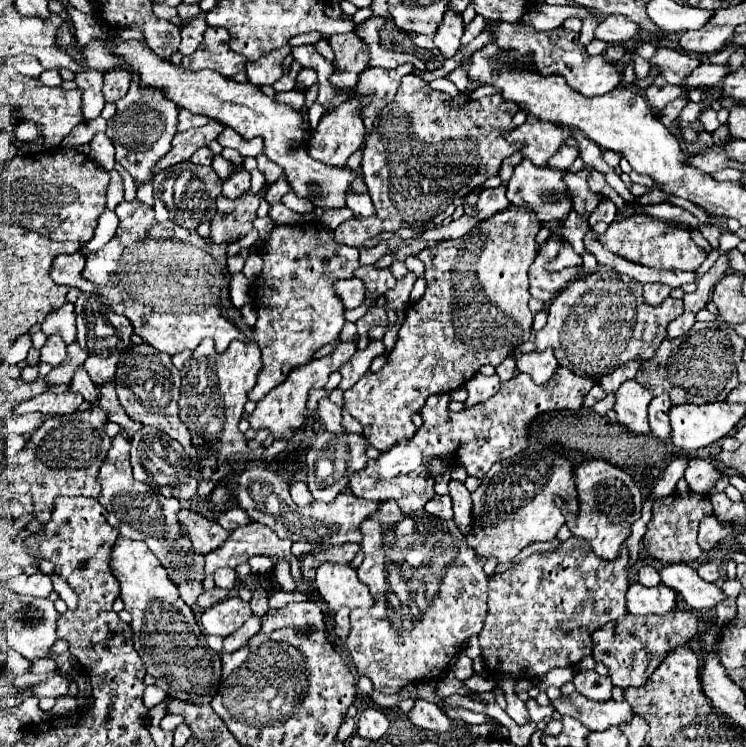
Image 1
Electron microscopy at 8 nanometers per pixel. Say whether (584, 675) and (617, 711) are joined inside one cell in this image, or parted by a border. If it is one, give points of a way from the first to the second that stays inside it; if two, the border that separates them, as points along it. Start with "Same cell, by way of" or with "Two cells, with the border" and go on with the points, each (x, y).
Two cells, with the border (576, 691), (579, 694), (585, 696), (585, 698), (588, 698), (589, 700), (604, 702), (612, 699)

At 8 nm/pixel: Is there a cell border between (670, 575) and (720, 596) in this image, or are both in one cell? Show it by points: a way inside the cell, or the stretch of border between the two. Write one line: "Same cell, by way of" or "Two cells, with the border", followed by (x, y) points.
Same cell, by way of (674, 571)

